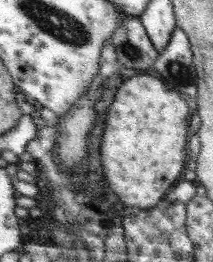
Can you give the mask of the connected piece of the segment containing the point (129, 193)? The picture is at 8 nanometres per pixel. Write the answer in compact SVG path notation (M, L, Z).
M150 74L126 80L106 114L102 138L102 166L110 188L127 207L151 209L180 180L188 152L190 106L176 92Z

